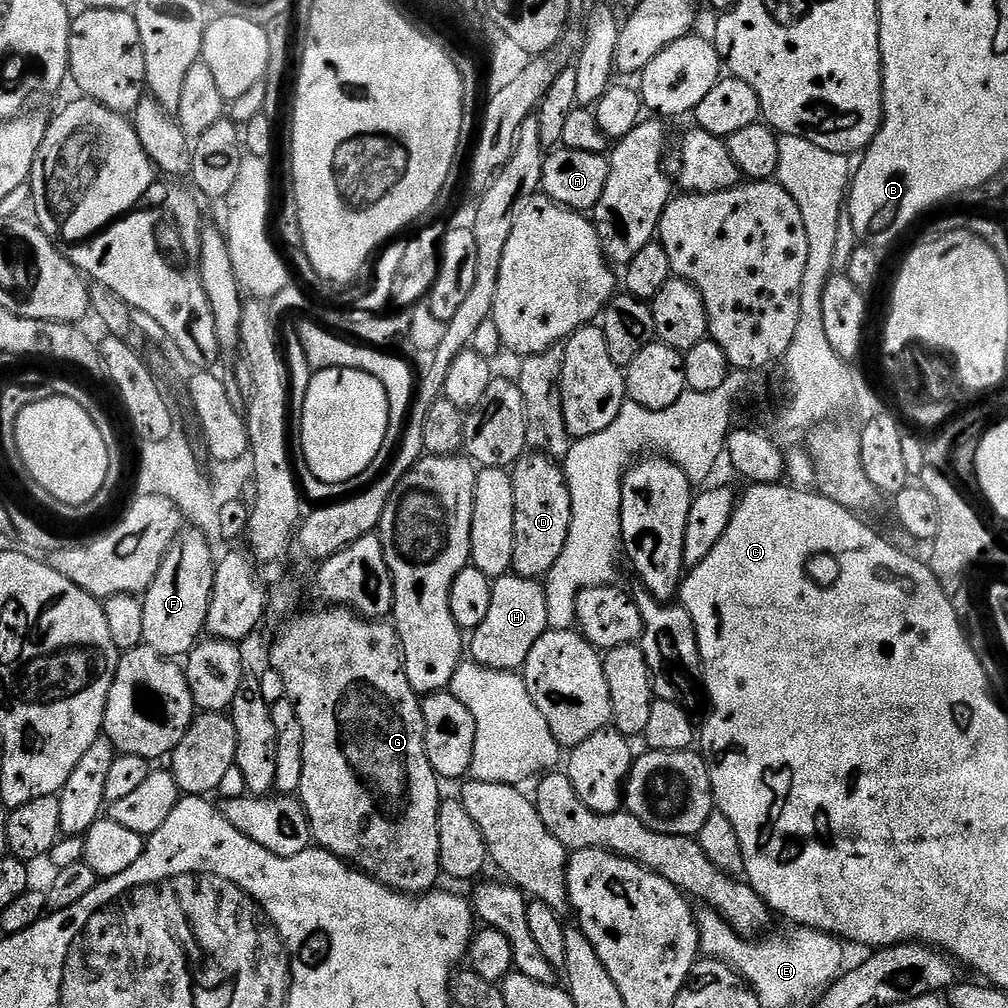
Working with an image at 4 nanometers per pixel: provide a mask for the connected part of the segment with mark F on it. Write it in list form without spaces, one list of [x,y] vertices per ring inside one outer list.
[[[185,527],[168,549],[154,582],[142,596],[142,634],[147,647],[160,656],[184,658],[200,643],[206,632],[206,614],[210,610],[215,573],[216,566],[212,563],[206,538],[196,527]]]

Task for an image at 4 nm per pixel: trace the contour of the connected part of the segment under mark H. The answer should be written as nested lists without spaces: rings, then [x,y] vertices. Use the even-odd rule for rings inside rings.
[[[515,574],[497,576],[492,580],[490,611],[482,626],[470,632],[471,659],[498,671],[516,672],[523,669],[530,650],[534,650],[534,642],[538,642],[546,631],[549,631],[548,603],[544,584]]]

